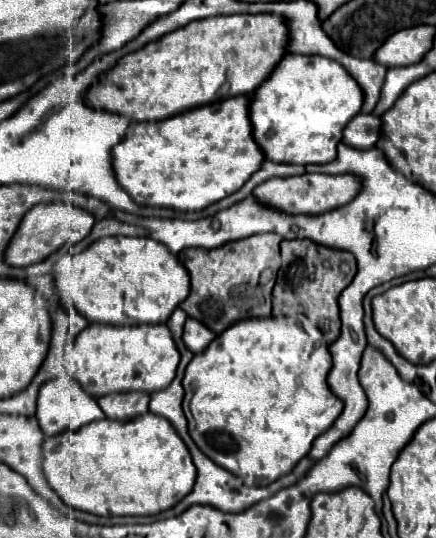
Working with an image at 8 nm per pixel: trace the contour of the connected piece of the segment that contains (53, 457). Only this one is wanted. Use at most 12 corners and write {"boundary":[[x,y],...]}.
{"boundary":[[154,413],[46,437],[72,509],[158,515],[196,467]]}

